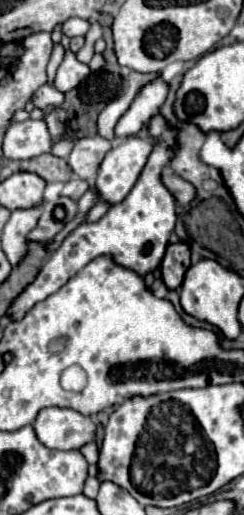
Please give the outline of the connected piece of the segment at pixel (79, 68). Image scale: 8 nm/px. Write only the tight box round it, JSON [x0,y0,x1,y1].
[54,36,90,92]

